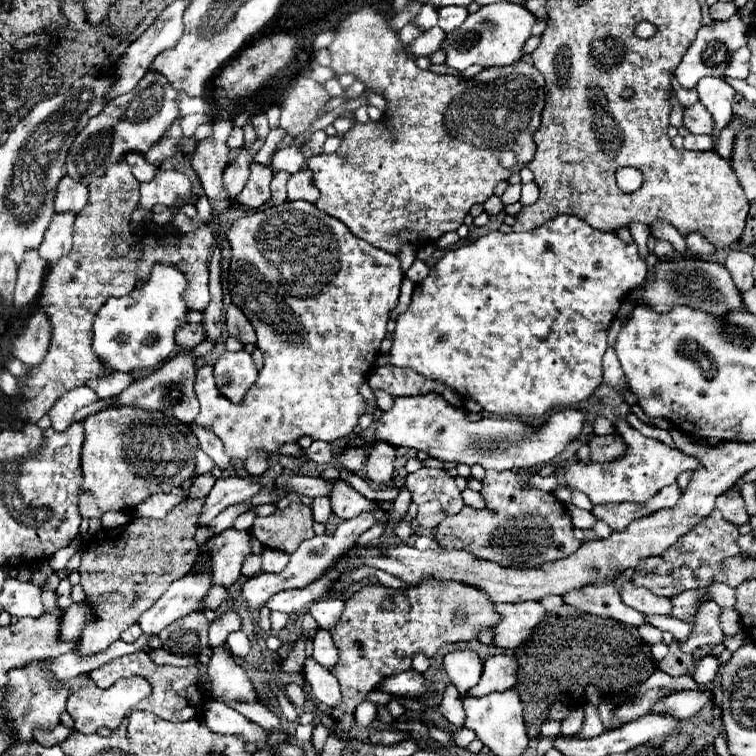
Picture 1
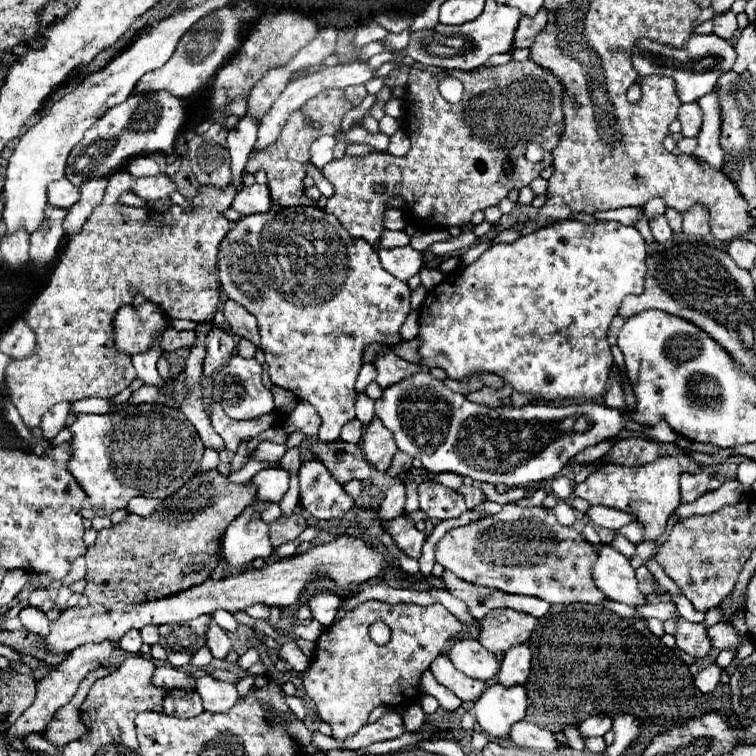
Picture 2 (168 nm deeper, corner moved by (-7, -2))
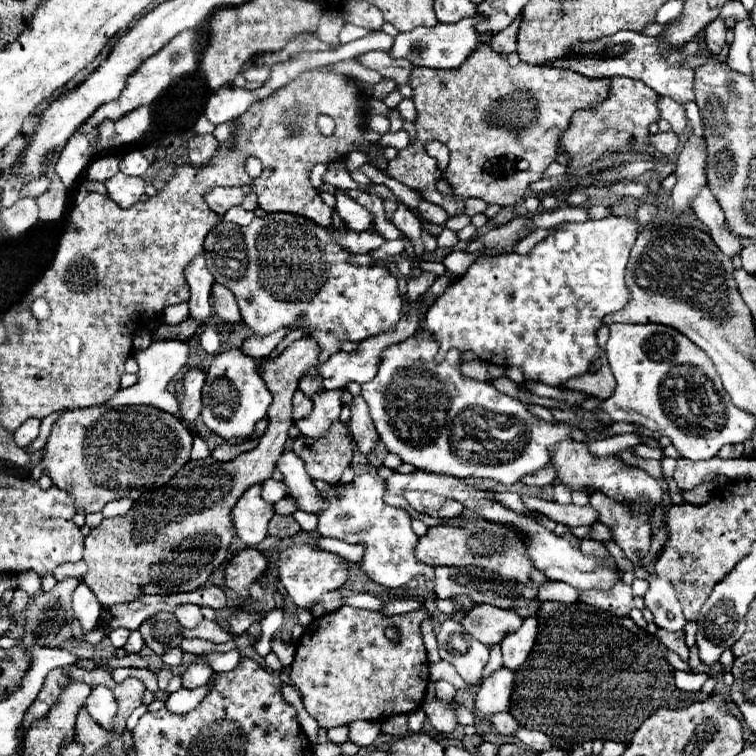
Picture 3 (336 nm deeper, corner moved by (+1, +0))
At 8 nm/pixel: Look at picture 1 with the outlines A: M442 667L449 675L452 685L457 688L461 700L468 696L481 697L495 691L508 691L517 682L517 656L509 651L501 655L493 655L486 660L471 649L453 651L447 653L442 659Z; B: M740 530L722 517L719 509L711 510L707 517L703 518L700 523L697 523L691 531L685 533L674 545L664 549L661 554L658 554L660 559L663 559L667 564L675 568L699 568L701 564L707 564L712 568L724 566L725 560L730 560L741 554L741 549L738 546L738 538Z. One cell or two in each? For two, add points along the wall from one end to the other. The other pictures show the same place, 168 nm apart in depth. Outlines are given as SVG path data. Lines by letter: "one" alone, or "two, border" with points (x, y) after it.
A: two, border (484, 660), (480, 679), (468, 692), (469, 695)
B: one

